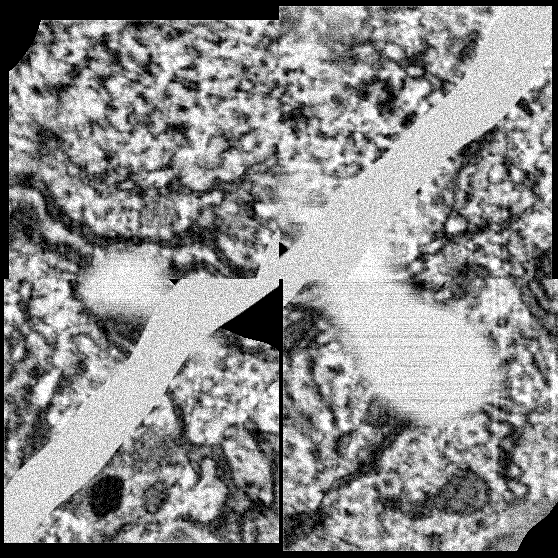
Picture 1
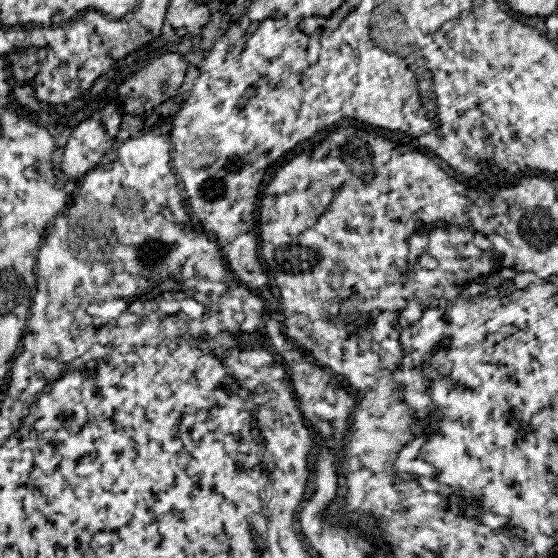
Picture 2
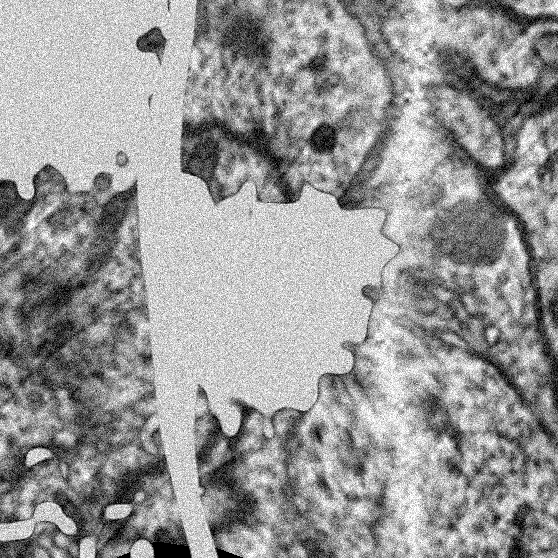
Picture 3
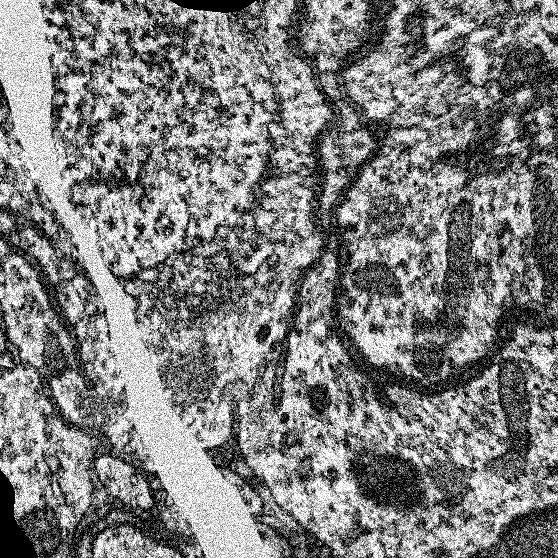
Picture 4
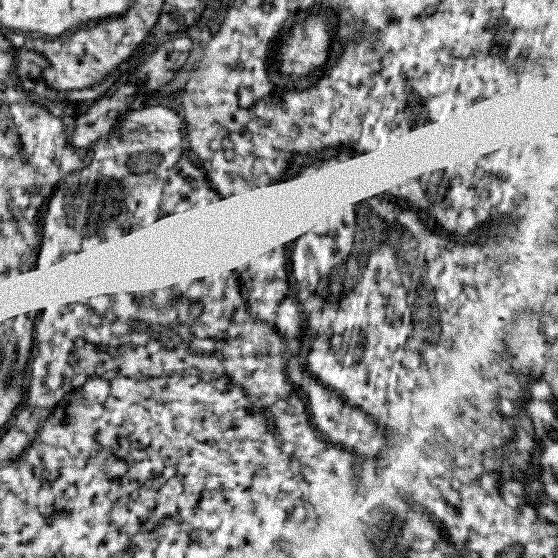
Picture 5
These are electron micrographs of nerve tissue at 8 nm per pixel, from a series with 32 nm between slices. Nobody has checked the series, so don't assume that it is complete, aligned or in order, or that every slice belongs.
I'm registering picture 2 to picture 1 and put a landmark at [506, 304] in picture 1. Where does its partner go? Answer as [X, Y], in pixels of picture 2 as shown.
[198, 109]

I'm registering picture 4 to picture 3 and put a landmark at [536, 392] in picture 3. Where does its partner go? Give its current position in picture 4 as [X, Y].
[61, 274]

